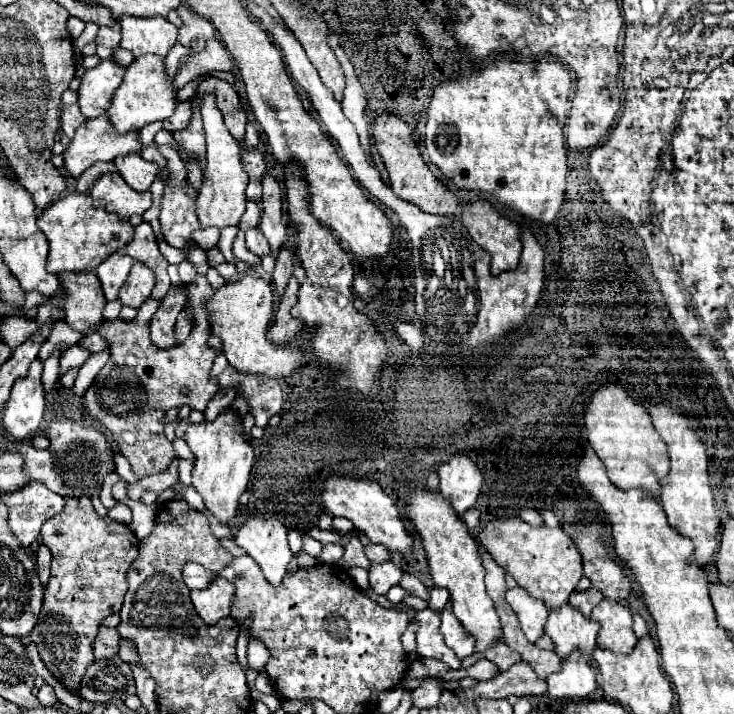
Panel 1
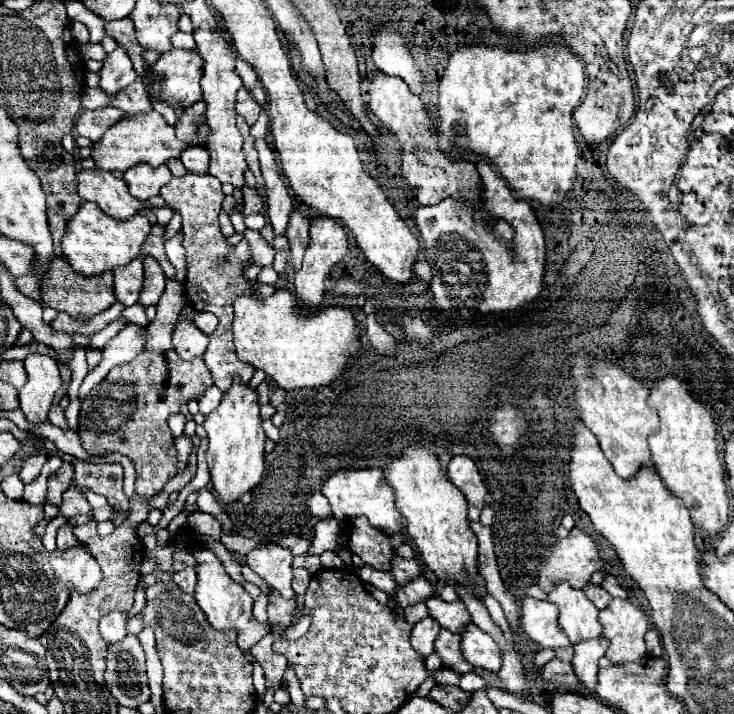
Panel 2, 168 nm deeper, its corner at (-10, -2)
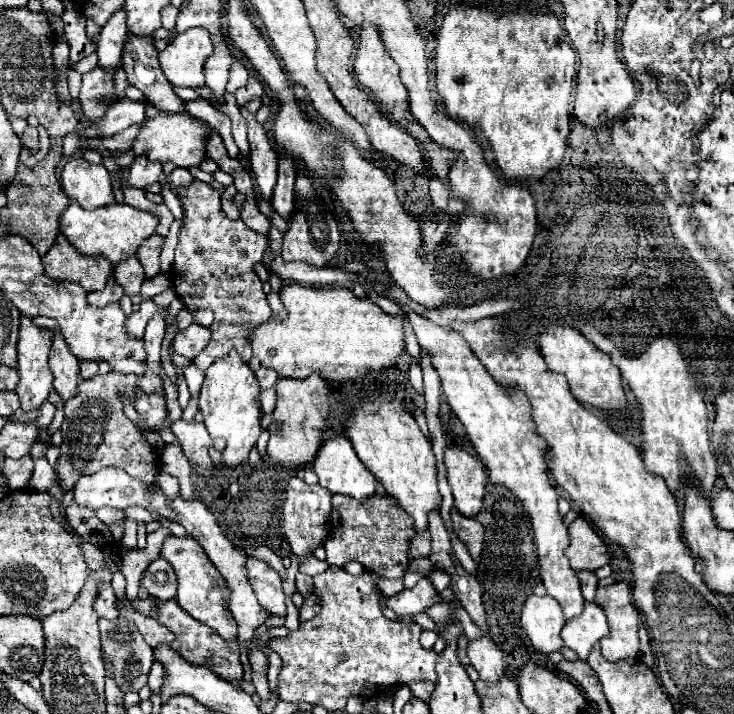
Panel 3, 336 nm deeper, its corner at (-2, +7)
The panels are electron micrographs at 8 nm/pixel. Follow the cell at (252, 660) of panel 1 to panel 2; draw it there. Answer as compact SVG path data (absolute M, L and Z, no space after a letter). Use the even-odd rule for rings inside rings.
M264 590L262 594L260 594L260 598L254 602L254 618L258 620L258 622L264 622L264 624L268 624L268 616L266 616L266 604L268 604L268 592Z

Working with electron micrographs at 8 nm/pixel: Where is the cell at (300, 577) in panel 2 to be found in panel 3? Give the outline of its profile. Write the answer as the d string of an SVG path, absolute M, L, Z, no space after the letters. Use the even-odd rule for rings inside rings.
M166 537L160 555L176 571L176 577L178 577L176 603L194 619L216 629L224 639L236 639L238 627L226 605L230 599L230 589L222 579L220 571L210 563L208 555L204 555L204 549L192 537Z

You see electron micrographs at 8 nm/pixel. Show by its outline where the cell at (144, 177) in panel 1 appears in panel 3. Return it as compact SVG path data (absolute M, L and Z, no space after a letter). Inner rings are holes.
M138 155L128 167L128 185L136 189L142 189L148 183L156 183L160 177L162 177L162 165L158 161L152 163L142 155Z

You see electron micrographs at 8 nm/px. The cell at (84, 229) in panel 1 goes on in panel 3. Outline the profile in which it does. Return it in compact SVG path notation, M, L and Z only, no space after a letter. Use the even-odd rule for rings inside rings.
M70 201L68 209L60 215L60 229L70 239L70 243L84 255L104 255L112 265L136 255L138 247L156 233L158 219L148 211L134 209L126 203L110 203L108 207L86 211L80 203Z

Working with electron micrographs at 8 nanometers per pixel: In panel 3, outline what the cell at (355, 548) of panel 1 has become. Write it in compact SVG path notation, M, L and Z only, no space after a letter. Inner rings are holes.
M376 493L364 503L348 499L346 495L334 495L330 523L332 537L324 543L328 565L342 567L348 561L358 561L368 571L374 571L380 577L404 577L404 571L410 563L410 541L414 539L416 529L412 527L412 519L408 519L408 515L404 515L404 511L396 507L396 499L392 499L388 493Z

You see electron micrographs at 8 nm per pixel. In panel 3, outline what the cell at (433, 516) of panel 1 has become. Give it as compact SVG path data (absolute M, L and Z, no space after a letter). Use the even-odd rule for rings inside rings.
M386 393L370 395L352 409L344 431L360 461L398 499L400 507L414 519L416 531L424 531L428 527L428 513L442 503L442 495L438 493L436 461L430 441L418 429L412 413Z

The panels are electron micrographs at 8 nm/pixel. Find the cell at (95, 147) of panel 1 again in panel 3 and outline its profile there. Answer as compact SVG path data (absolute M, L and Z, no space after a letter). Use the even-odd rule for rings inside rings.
M160 113L154 119L146 119L142 123L142 131L138 139L132 143L134 155L146 155L150 161L172 161L178 167L194 167L208 157L206 139L212 135L212 127L200 119L194 119L186 113Z

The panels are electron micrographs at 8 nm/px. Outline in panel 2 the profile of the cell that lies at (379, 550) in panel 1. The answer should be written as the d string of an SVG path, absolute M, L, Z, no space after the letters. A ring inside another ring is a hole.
M394 556L392 558L392 568L390 568L390 574L394 576L394 580L398 584L406 584L408 580L416 578L422 574L422 566L412 558L412 560L406 560L406 558L400 558L400 556Z

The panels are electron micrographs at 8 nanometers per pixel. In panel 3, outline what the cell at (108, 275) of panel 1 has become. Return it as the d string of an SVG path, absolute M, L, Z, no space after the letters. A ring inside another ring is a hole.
M136 257L132 259L126 259L124 263L118 263L114 267L114 277L116 277L116 283L124 287L126 295L130 295L130 299L134 303L138 303L142 297L140 297L140 287L144 283L144 269L140 267L140 261Z

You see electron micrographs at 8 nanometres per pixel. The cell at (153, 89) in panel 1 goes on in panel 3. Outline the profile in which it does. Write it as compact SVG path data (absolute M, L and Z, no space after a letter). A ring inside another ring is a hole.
M202 27L188 29L176 35L172 43L164 51L160 51L160 67L166 67L166 79L172 85L198 89L204 87L204 61L208 59L208 55L212 55L212 41L208 31L204 31Z

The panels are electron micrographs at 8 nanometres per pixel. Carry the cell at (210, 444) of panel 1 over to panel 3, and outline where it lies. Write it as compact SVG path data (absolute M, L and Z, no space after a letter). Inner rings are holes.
M236 351L222 355L222 359L216 359L208 367L200 391L200 411L204 415L204 423L212 439L210 459L216 465L224 461L230 467L236 467L240 465L240 461L246 461L250 449L256 445L262 431L260 427L262 409L258 379L254 371L248 367L248 363Z

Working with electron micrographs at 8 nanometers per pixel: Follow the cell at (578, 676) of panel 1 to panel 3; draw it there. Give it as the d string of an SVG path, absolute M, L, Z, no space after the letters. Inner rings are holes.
M586 601L584 611L576 619L568 619L562 627L562 641L566 647L574 649L578 657L584 661L594 643L608 635L608 621L604 611L596 605Z

